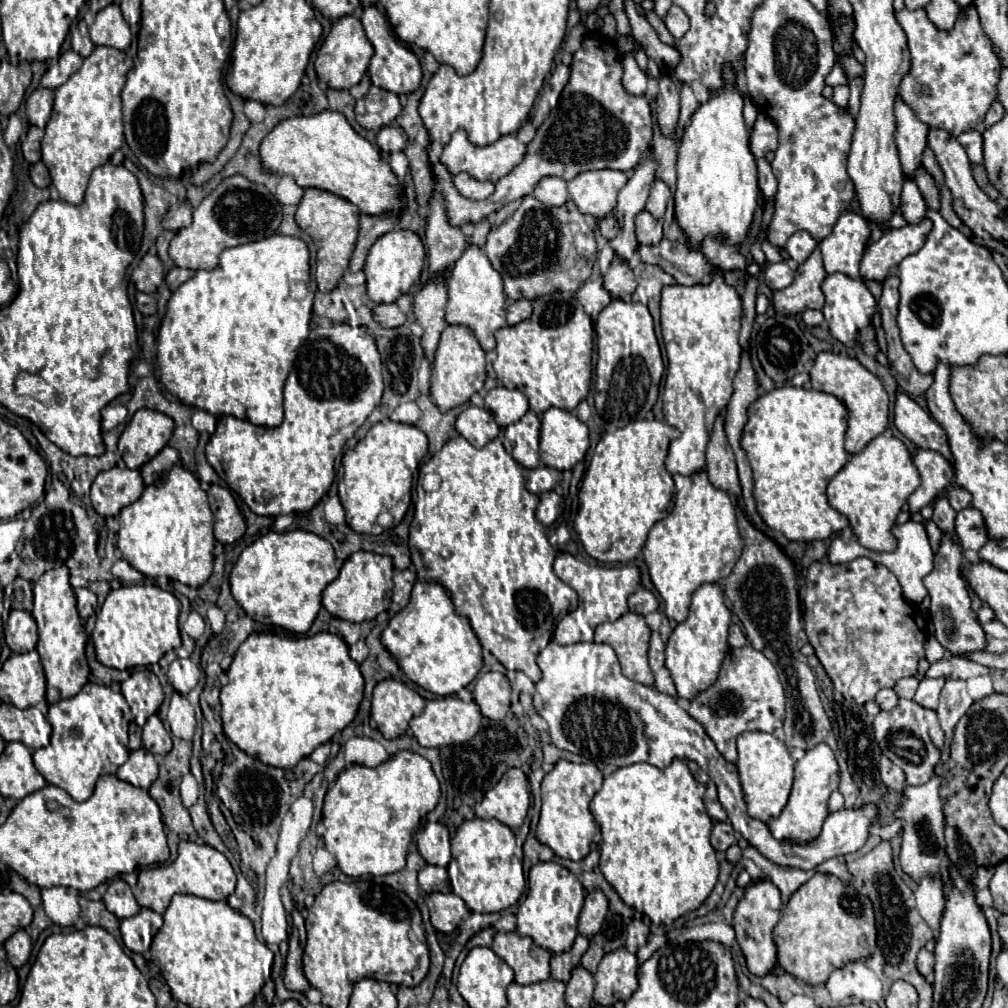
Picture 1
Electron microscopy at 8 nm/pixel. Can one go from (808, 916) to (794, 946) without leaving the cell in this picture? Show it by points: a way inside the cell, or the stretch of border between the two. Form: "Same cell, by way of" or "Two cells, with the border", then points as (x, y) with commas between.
Same cell, by way of (794, 939)

